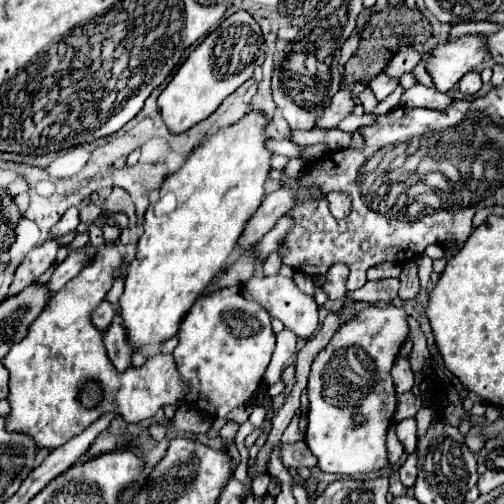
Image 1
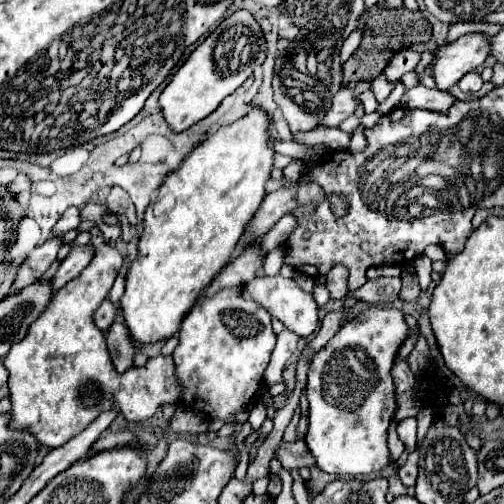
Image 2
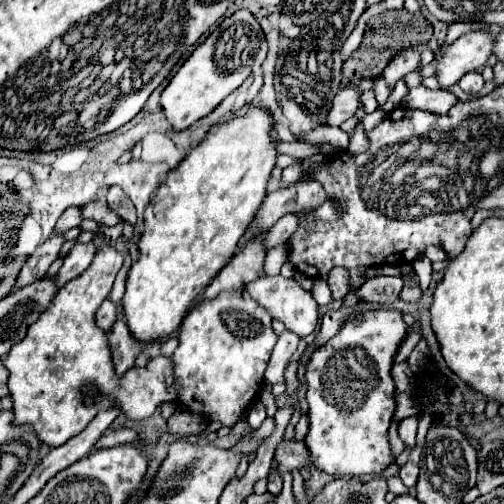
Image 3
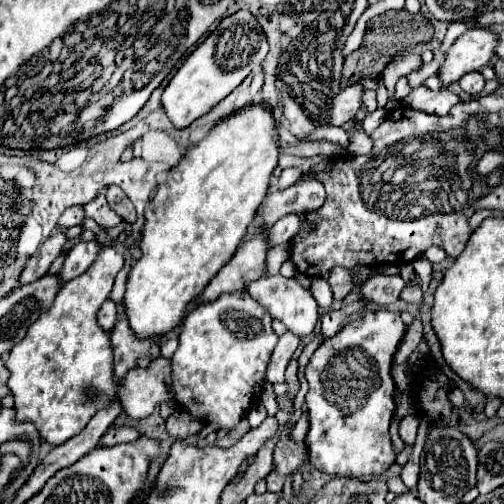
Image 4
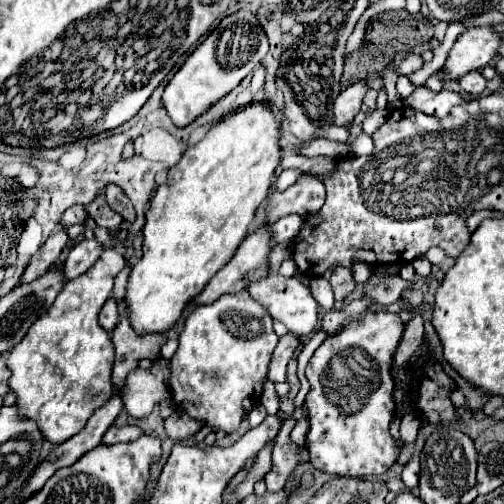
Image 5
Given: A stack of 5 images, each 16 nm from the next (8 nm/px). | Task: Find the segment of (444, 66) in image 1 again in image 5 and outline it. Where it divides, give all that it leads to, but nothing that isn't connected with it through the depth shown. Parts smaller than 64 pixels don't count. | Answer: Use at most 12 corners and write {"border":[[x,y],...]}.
{"border":[[494,26],[464,30],[444,64],[446,78],[458,80],[498,56]]}

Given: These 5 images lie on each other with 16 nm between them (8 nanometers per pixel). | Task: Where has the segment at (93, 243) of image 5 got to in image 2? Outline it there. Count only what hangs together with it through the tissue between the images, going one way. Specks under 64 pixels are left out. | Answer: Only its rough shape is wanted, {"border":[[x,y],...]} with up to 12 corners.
{"border":[[92,244],[74,246],[52,278],[58,290],[94,258]]}

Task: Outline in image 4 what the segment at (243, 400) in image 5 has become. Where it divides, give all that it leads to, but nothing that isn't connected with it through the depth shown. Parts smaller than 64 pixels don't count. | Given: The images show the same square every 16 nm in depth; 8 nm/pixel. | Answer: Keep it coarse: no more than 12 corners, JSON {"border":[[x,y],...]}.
{"border":[[246,290],[196,306],[172,356],[176,404],[232,432],[278,336]]}

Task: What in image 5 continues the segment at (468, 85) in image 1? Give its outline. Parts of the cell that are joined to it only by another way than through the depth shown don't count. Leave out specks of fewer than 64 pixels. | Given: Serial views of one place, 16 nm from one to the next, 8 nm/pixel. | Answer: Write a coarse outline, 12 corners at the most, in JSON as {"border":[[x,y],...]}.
{"border":[[468,72],[460,86],[470,96],[480,96],[488,84],[482,72]]}

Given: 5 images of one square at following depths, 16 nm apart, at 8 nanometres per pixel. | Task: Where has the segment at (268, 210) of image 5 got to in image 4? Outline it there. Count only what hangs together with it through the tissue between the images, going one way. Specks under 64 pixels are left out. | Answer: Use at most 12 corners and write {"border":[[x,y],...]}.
{"border":[[304,174],[290,188],[268,194],[262,222],[316,212],[324,184]]}

